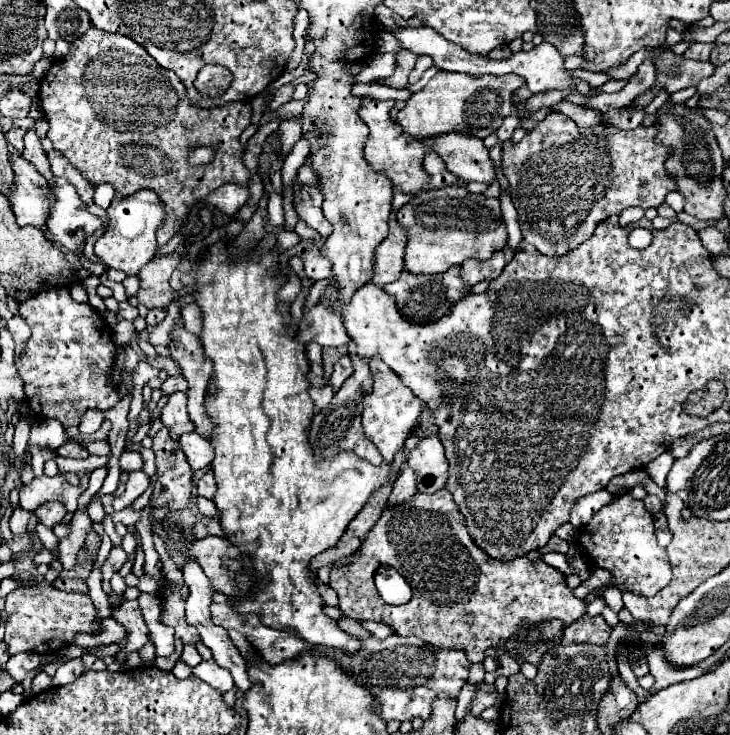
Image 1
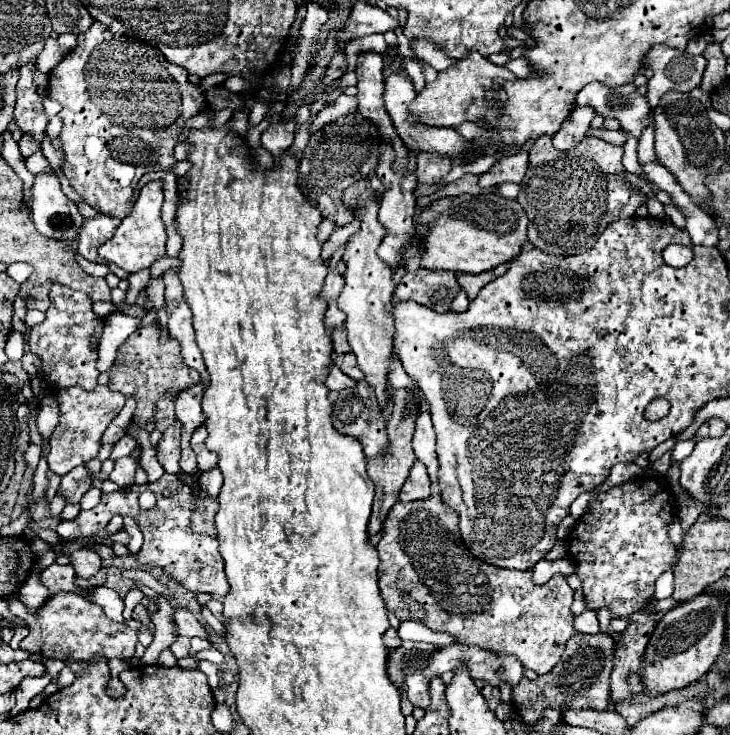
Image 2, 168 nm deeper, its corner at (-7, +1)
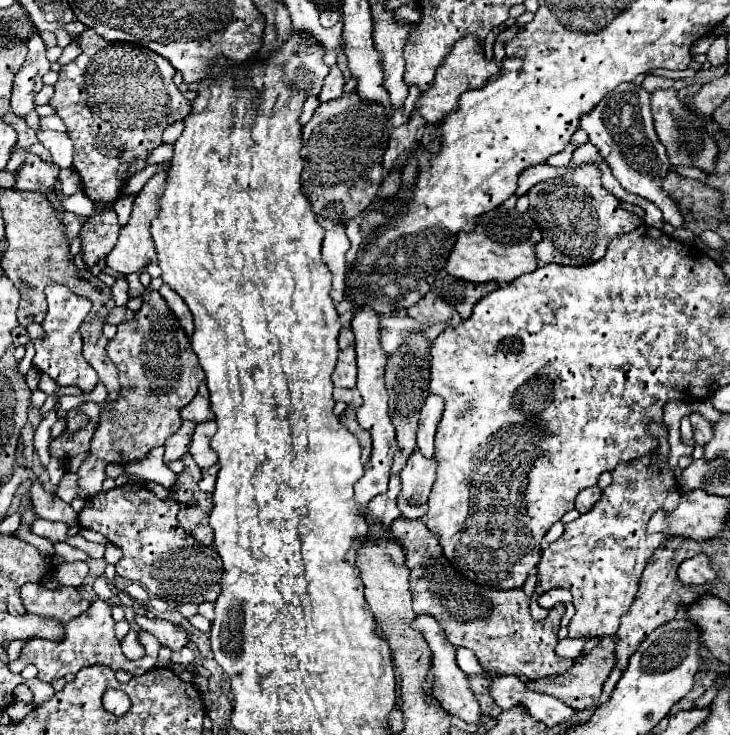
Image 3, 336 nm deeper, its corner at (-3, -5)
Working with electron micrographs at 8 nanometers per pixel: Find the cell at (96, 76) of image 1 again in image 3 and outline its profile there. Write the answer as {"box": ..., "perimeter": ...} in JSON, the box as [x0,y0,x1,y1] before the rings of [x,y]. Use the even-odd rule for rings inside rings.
{"box":[49,29,191,203],"perimeter":[[[85,29],[77,43],[81,45],[81,55],[73,59],[69,65],[59,69],[59,81],[55,83],[55,95],[49,101],[57,115],[63,119],[67,127],[67,135],[75,145],[73,167],[83,181],[85,195],[97,203],[113,203],[123,187],[123,181],[117,177],[117,169],[121,163],[129,165],[127,177],[143,171],[147,167],[147,159],[155,147],[163,143],[161,135],[167,125],[183,119],[191,111],[191,101],[177,89],[173,83],[175,67],[161,55],[133,43],[115,43],[105,41],[93,29]]]}

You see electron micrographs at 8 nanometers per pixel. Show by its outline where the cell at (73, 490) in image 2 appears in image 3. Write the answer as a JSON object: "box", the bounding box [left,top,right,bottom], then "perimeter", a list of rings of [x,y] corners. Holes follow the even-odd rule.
{"box":[77,291,205,497],"perimeter":[[[157,291],[145,293],[137,315],[117,327],[117,335],[107,345],[107,355],[117,365],[121,391],[115,401],[103,405],[91,441],[91,455],[77,471],[77,489],[85,497],[101,491],[105,463],[125,465],[145,457],[153,447],[163,445],[183,421],[179,409],[195,397],[199,383],[205,379],[185,331]]]}

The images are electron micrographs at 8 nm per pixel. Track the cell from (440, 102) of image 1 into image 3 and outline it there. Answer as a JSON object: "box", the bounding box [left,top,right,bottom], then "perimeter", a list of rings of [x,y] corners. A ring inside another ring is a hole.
{"box":[415,35,499,125],"perimeter":[[[467,35],[463,39],[459,39],[453,49],[447,53],[447,57],[443,59],[443,65],[437,69],[437,75],[435,75],[435,81],[433,81],[433,87],[429,91],[423,91],[419,97],[417,97],[417,103],[415,103],[415,109],[421,113],[421,117],[425,117],[427,123],[433,123],[433,125],[439,125],[443,123],[443,119],[447,117],[447,113],[451,113],[455,107],[457,107],[457,101],[459,101],[459,95],[463,91],[469,91],[469,89],[477,89],[481,87],[489,77],[497,75],[499,73],[499,67],[495,61],[487,61],[485,55],[479,51],[479,43],[477,43],[477,37],[475,35]]]}

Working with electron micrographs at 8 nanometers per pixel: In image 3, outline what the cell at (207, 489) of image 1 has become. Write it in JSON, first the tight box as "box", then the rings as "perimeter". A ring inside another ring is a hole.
{"box":[199,465,217,493],"perimeter":[[[213,465],[211,469],[205,469],[201,471],[201,481],[199,481],[199,487],[207,493],[213,491],[213,485],[215,485],[215,477],[217,477],[217,465]]]}

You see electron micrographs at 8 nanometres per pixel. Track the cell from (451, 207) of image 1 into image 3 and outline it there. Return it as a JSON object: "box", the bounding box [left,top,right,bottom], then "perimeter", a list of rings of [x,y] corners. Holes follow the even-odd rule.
{"box":[445,207,541,283],"perimeter":[[[495,207],[475,219],[475,229],[471,233],[457,233],[453,249],[445,261],[445,273],[471,283],[509,283],[537,267],[533,253],[533,245],[537,241],[541,241],[541,231],[529,215],[515,209]]]}

